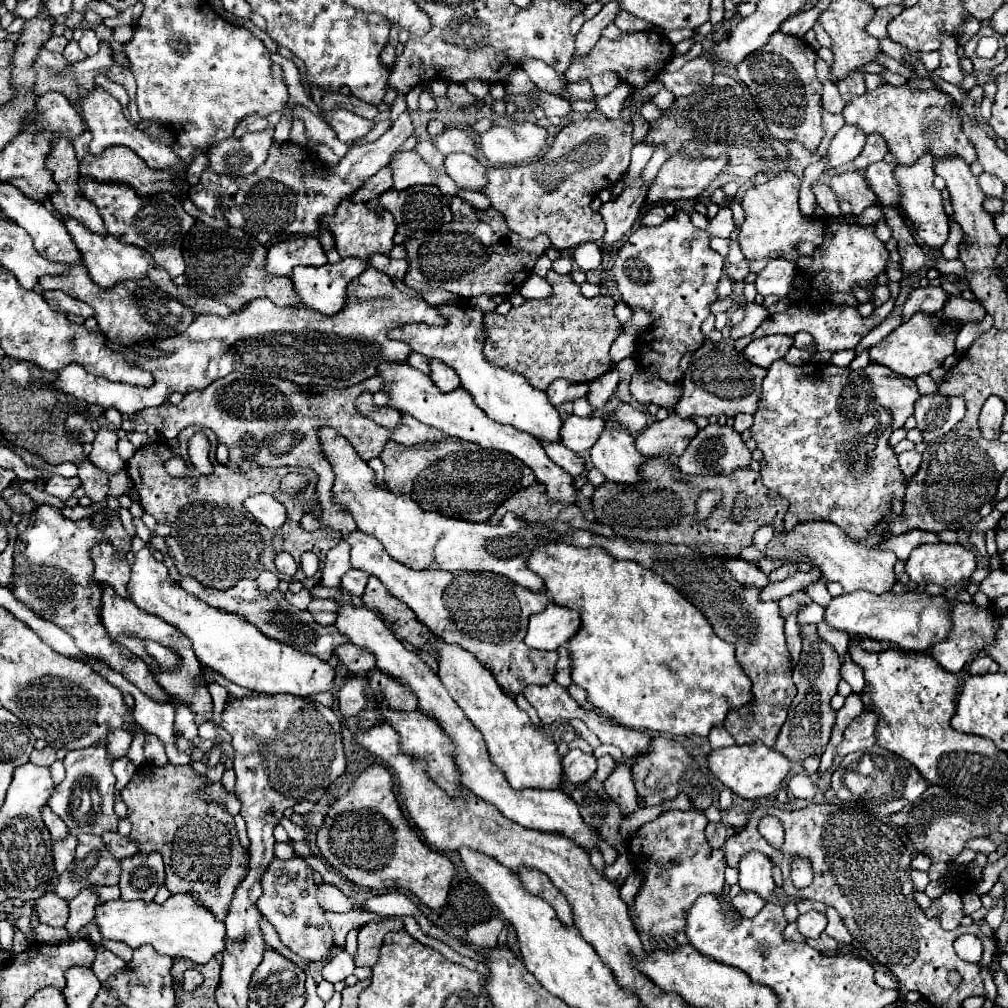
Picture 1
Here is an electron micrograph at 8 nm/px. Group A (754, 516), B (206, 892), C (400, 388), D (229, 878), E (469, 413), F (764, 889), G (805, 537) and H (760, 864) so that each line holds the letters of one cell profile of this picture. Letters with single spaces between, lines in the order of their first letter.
A
B D
C E
F H
G

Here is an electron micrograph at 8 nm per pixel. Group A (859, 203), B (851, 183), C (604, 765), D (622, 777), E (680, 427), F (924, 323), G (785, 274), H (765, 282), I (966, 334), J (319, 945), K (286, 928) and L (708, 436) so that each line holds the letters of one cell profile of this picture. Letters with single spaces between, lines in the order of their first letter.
A B
C
D
E
F
G H
I
J K
L

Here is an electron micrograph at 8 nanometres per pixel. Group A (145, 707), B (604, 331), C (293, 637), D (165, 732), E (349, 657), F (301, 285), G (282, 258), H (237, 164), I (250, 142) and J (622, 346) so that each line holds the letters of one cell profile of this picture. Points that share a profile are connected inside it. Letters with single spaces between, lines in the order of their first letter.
A D
B
C
E
F
G
H I
J

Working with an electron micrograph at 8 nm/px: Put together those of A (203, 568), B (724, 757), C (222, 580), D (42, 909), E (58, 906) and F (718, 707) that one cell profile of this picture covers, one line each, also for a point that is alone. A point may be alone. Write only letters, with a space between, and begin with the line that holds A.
A C
B
D E
F

